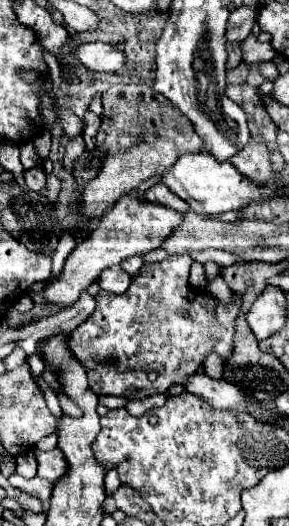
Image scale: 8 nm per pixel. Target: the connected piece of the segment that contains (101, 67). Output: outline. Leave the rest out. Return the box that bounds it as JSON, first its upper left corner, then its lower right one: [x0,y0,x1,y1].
[75,42,125,72]

